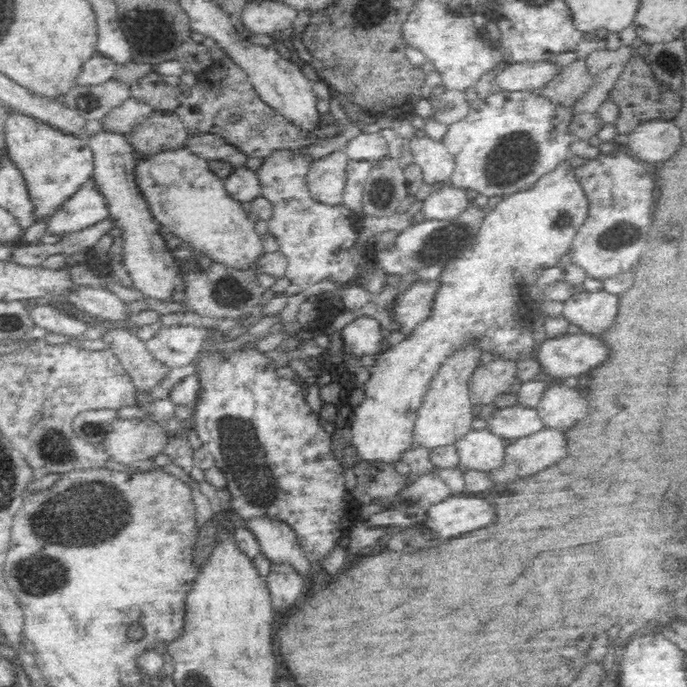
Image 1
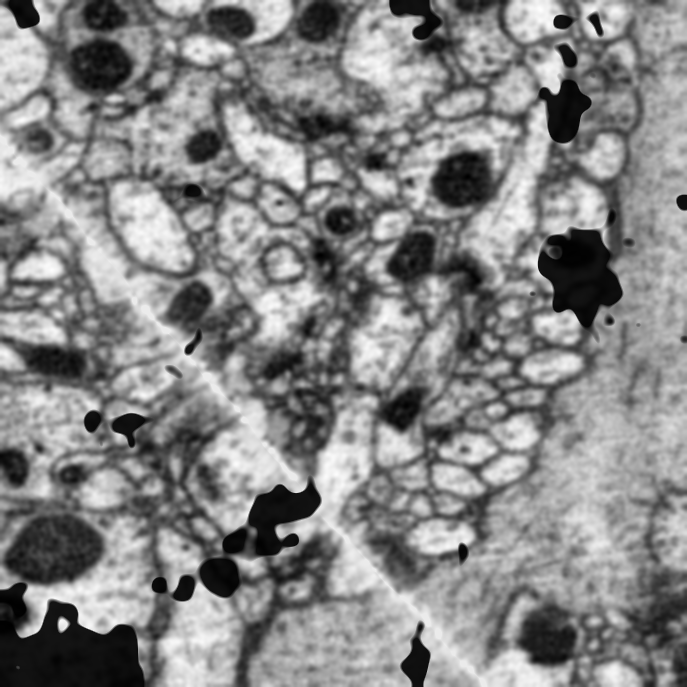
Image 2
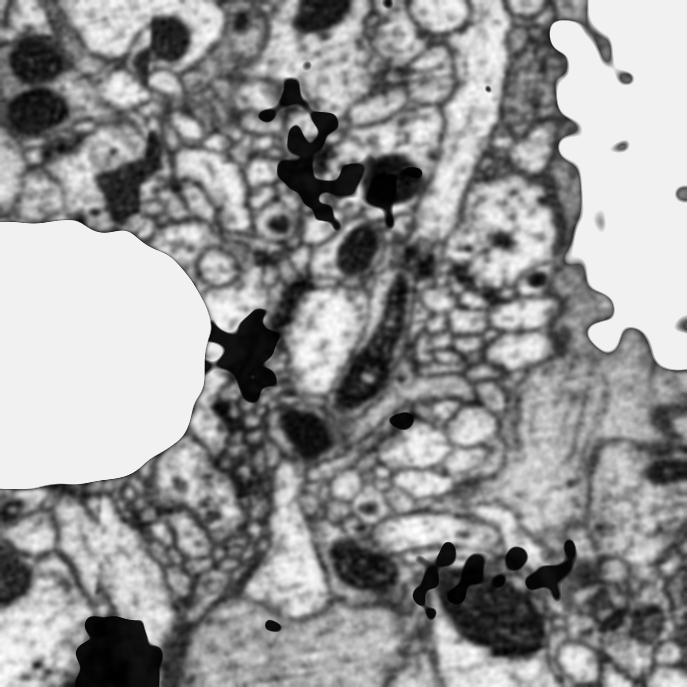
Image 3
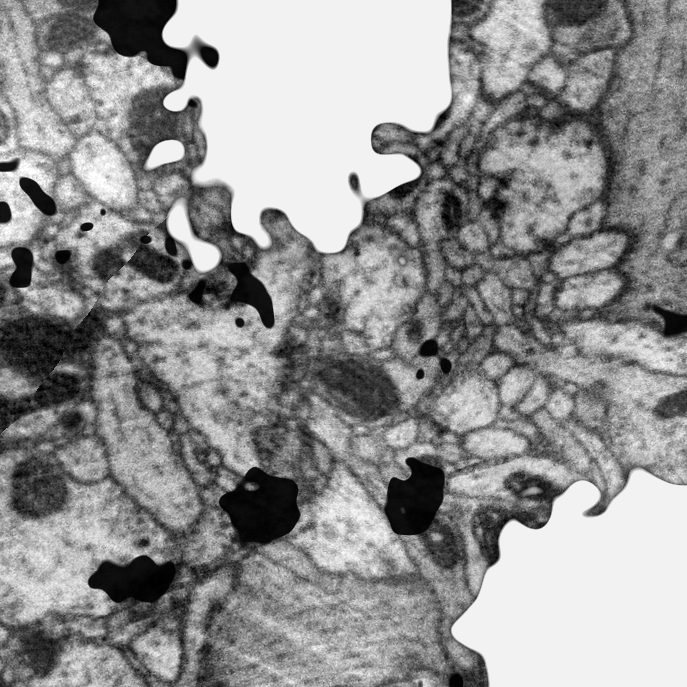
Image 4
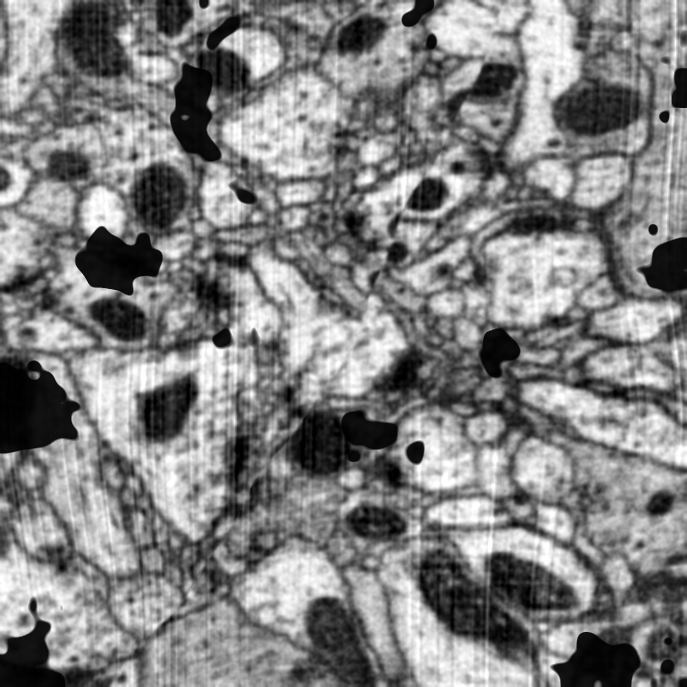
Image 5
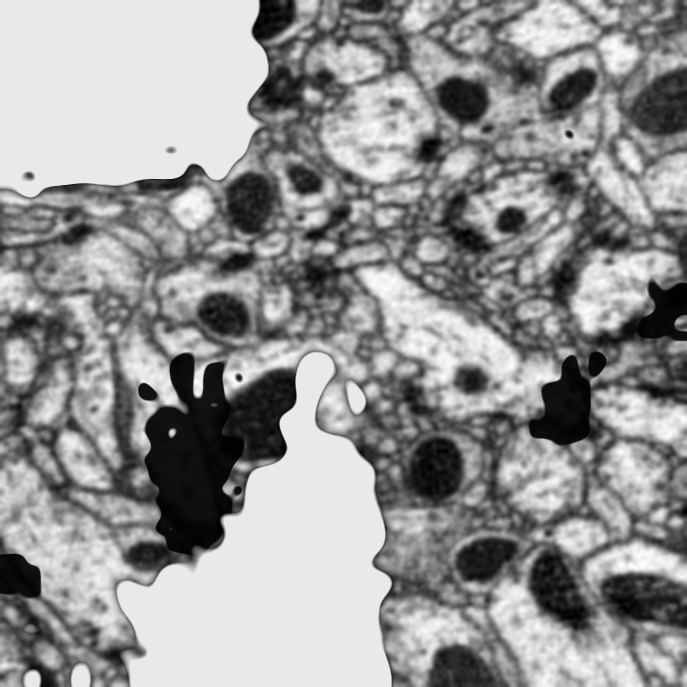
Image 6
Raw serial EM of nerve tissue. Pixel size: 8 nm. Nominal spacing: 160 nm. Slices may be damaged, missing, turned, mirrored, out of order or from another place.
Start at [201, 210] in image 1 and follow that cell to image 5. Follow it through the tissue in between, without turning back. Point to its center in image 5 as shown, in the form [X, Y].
[103, 212]

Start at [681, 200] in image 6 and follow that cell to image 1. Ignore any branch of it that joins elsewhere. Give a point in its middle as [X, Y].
[655, 141]

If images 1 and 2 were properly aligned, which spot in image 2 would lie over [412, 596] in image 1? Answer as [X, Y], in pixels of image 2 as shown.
[389, 631]

